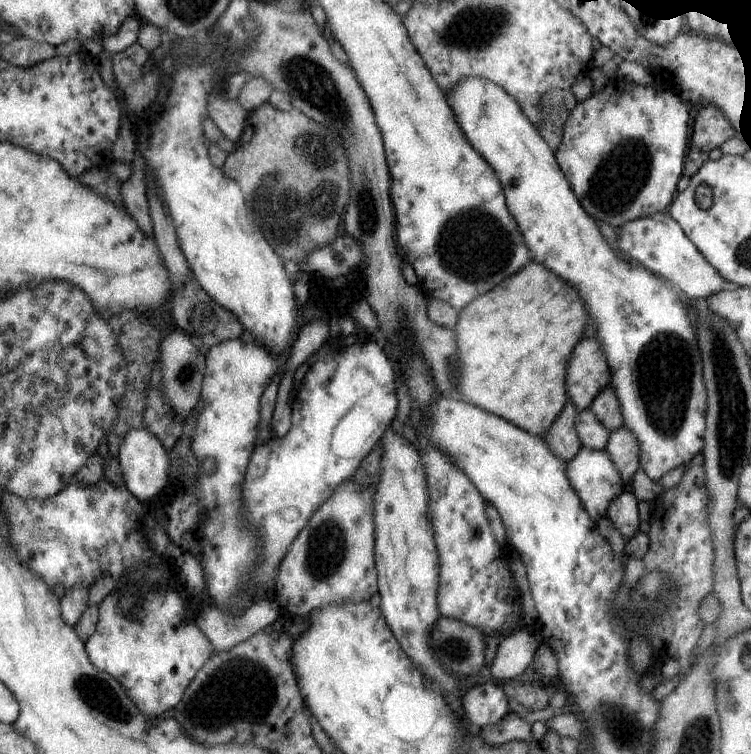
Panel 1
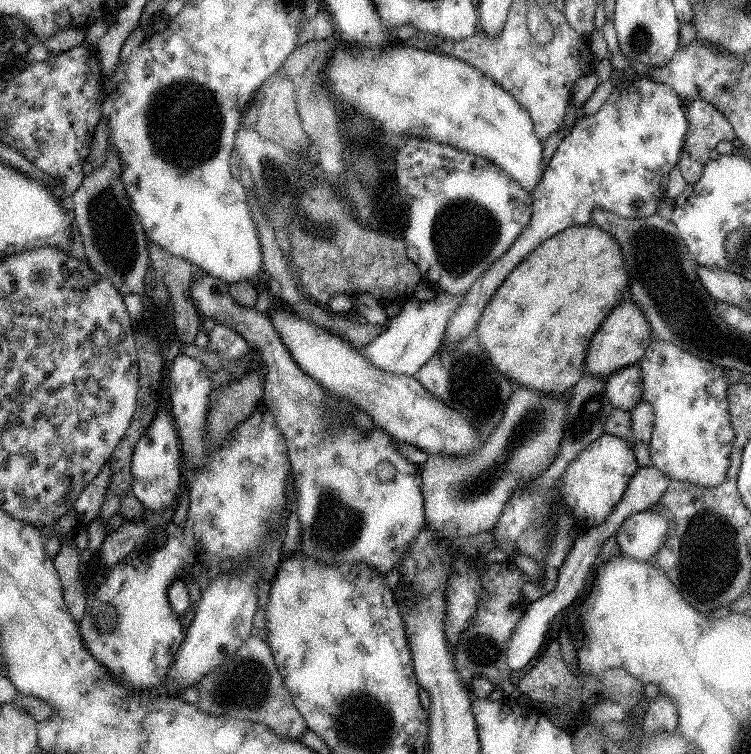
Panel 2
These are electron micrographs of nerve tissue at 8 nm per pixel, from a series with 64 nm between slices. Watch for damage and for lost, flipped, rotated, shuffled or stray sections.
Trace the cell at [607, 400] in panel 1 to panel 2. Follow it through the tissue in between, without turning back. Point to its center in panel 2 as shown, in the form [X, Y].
[625, 388]

